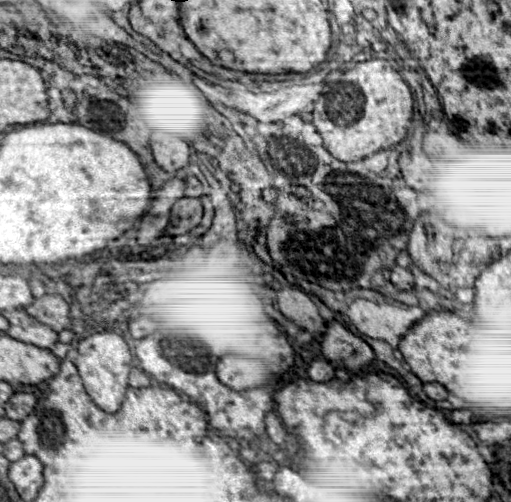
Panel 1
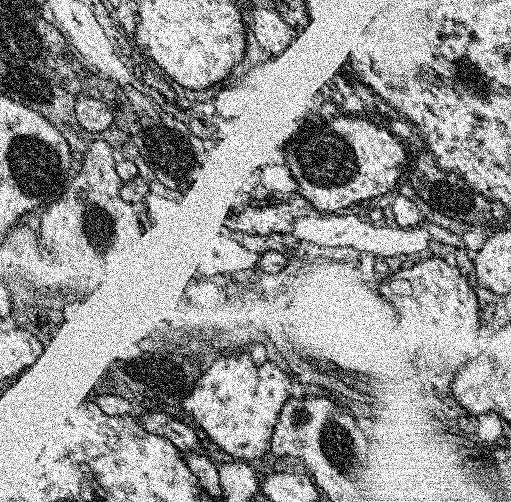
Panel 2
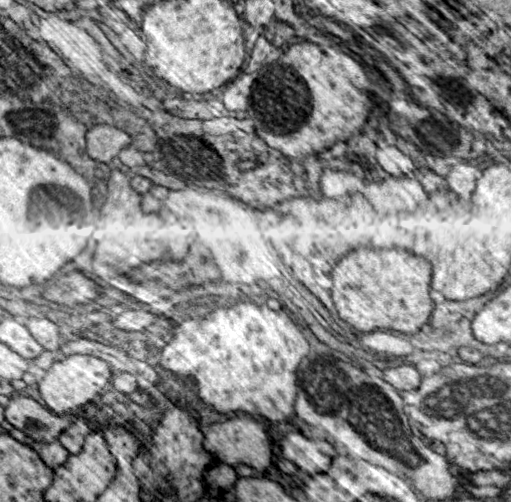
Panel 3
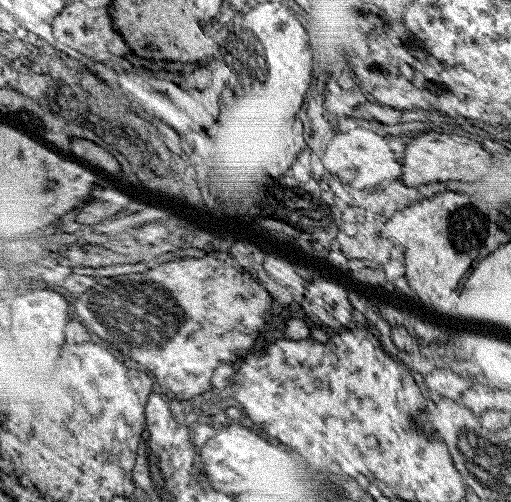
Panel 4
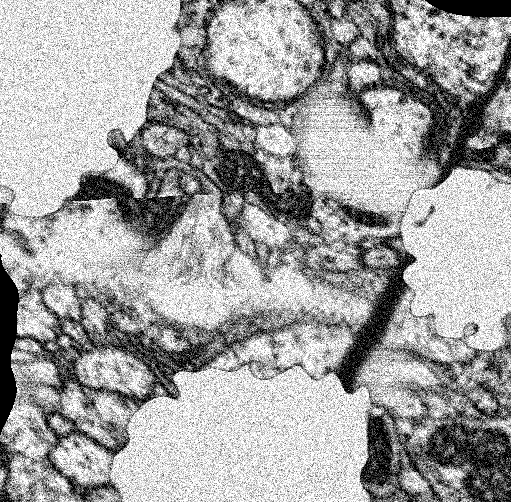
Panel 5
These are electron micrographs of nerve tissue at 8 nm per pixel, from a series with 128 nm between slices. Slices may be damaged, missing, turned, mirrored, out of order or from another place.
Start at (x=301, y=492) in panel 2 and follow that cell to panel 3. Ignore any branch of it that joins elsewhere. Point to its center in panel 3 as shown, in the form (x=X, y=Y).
(x=308, y=456)

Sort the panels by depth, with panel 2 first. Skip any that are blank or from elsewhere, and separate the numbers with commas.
2, 3, 5, 4, 1

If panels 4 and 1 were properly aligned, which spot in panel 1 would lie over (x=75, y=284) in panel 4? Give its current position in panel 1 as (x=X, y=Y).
(x=129, y=326)

